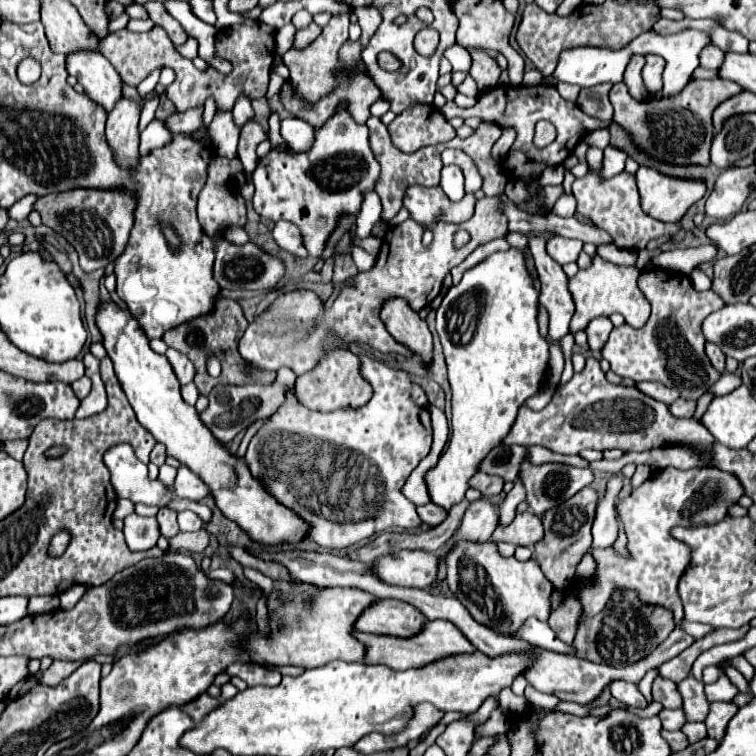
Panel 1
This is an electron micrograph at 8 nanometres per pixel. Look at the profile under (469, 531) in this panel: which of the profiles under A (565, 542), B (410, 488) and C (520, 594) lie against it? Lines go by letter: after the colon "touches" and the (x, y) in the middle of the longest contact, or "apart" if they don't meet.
A: apart
B: apart
C: touches (466, 539)

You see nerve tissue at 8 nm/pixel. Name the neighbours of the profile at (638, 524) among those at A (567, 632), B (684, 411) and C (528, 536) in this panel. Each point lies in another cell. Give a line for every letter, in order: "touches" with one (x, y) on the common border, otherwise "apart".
A: touches (579, 603)
B: apart
C: apart

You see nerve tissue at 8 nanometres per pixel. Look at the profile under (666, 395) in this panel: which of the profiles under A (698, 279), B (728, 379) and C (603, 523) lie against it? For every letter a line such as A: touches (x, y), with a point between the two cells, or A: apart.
A: apart
B: apart
C: apart

